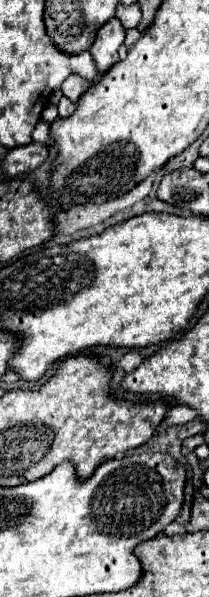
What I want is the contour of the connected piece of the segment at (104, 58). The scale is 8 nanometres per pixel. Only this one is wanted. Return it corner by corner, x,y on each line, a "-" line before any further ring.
113,18
105,26
99,28
97,40
91,46
91,50
89,50
93,54
93,60
97,62
97,70
99,72
105,72
115,62
119,62
117,50
125,42
125,34
127,34
127,30
125,30
125,26
121,24
119,18

